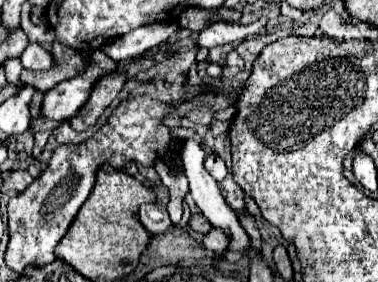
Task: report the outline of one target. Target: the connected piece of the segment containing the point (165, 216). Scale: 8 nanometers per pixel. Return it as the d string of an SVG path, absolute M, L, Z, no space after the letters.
M153 203L153 205L141 205L139 209L139 219L143 223L145 229L149 229L149 233L163 233L165 229L169 229L173 223L169 219L169 213L159 205L159 203Z

